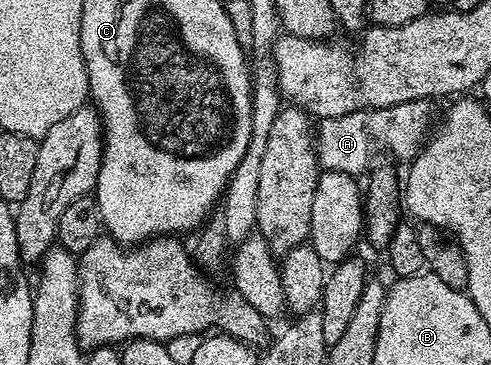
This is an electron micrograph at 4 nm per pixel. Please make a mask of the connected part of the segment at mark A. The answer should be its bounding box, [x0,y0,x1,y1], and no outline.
[315,99,434,177]

